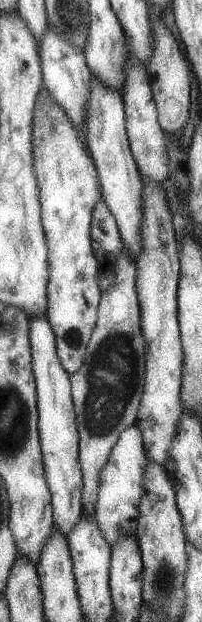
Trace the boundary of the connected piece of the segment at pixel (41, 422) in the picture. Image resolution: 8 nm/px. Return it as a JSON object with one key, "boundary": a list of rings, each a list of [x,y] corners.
{"boundary":[[[44,315],[29,318],[28,338],[35,382],[37,429],[45,481],[51,492],[53,524],[54,528],[67,536],[83,512],[81,505],[83,480],[77,455],[79,434],[71,401],[71,384],[69,374],[58,360],[55,351],[55,336]]]}

